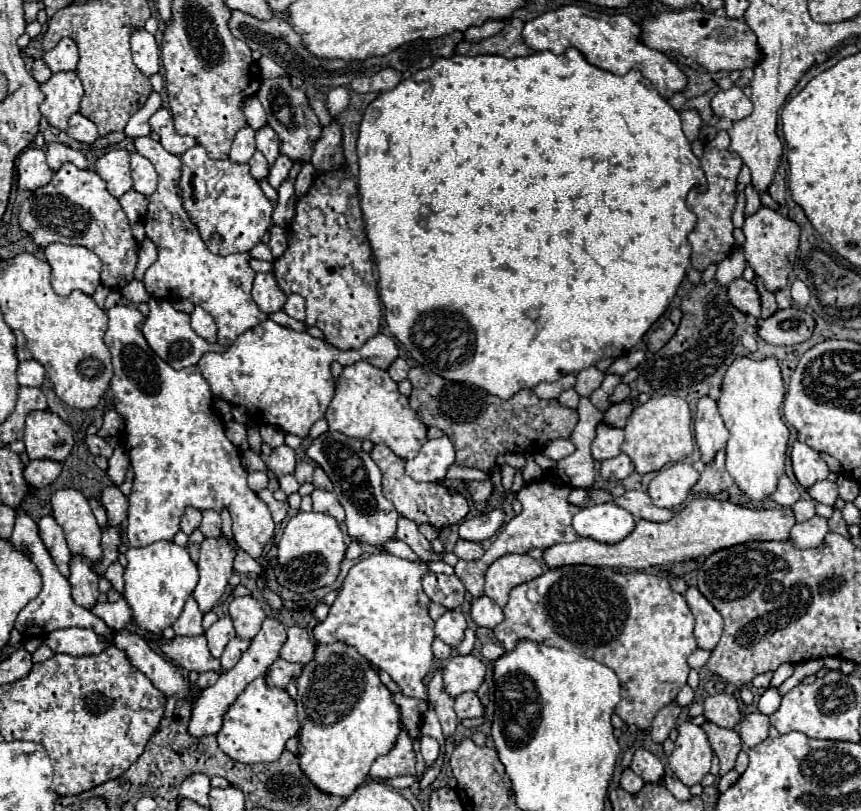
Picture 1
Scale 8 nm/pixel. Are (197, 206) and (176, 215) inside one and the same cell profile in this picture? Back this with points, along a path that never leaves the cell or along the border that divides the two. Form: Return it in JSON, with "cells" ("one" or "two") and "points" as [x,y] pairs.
{"cells":"two","points":[[180,156],[182,161],[180,188],[184,208],[188,211],[192,222],[198,227],[200,236],[206,243],[208,250],[212,254],[221,256]]}

